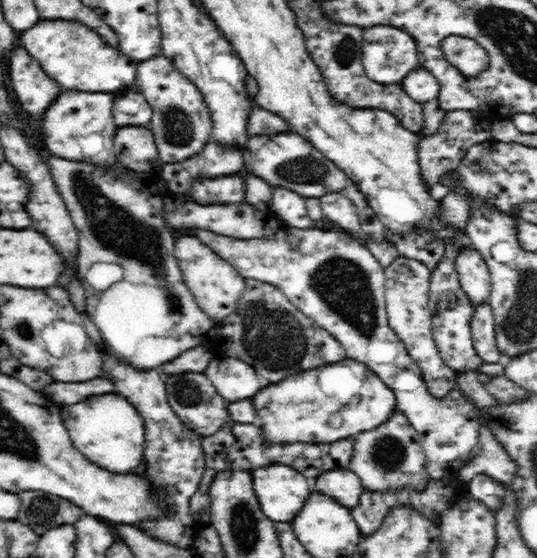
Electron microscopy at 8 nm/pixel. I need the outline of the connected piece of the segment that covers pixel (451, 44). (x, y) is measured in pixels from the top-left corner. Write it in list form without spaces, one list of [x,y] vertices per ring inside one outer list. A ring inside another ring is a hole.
[[[448,35],[440,41],[445,59],[463,77],[477,77],[489,67],[490,57],[474,39],[460,35]]]

